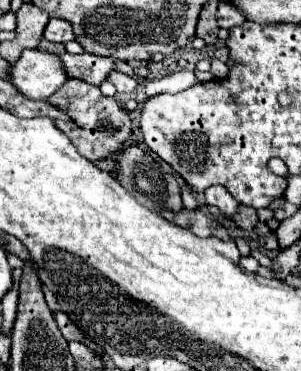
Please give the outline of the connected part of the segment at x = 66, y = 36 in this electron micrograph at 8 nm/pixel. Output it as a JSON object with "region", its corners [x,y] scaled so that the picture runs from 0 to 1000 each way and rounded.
{"region":[[[173,49],[159,65],[153,65],[153,81],[146,81],[146,102],[166,108],[166,113],[226,113],[226,108],[246,108],[246,86],[239,86],[239,70],[219,59],[219,54],[199,54],[199,49]]]}

